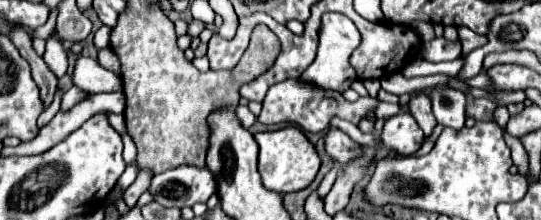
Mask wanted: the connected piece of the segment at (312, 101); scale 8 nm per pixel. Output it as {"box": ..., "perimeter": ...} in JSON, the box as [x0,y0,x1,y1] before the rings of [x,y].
{"box":[258,79,376,133],"perimeter":[[[288,79],[284,83],[276,83],[276,87],[270,87],[270,91],[262,103],[262,111],[258,115],[258,121],[264,125],[294,123],[306,131],[320,133],[330,125],[330,119],[334,115],[358,125],[364,117],[374,113],[374,107],[376,107],[376,103],[372,97],[360,97],[358,101],[350,103],[338,91],[320,91],[316,87],[310,87],[310,85],[300,85],[298,79]]]}

